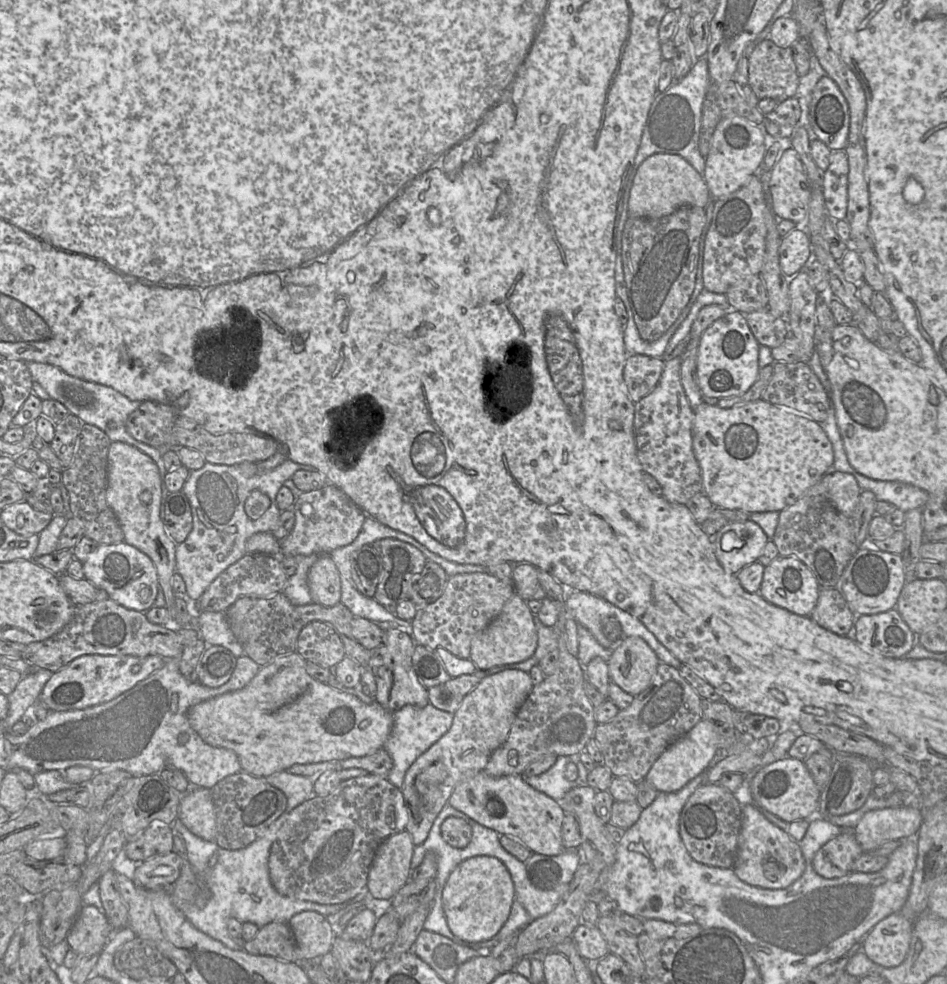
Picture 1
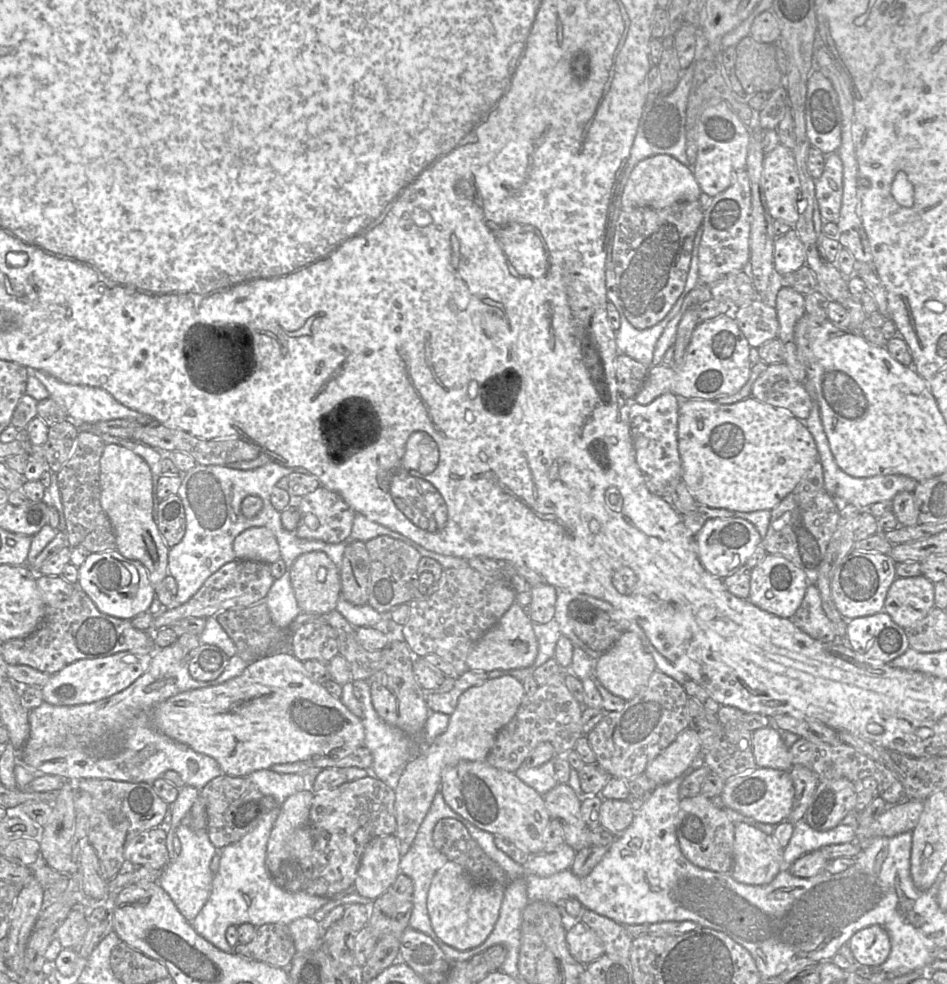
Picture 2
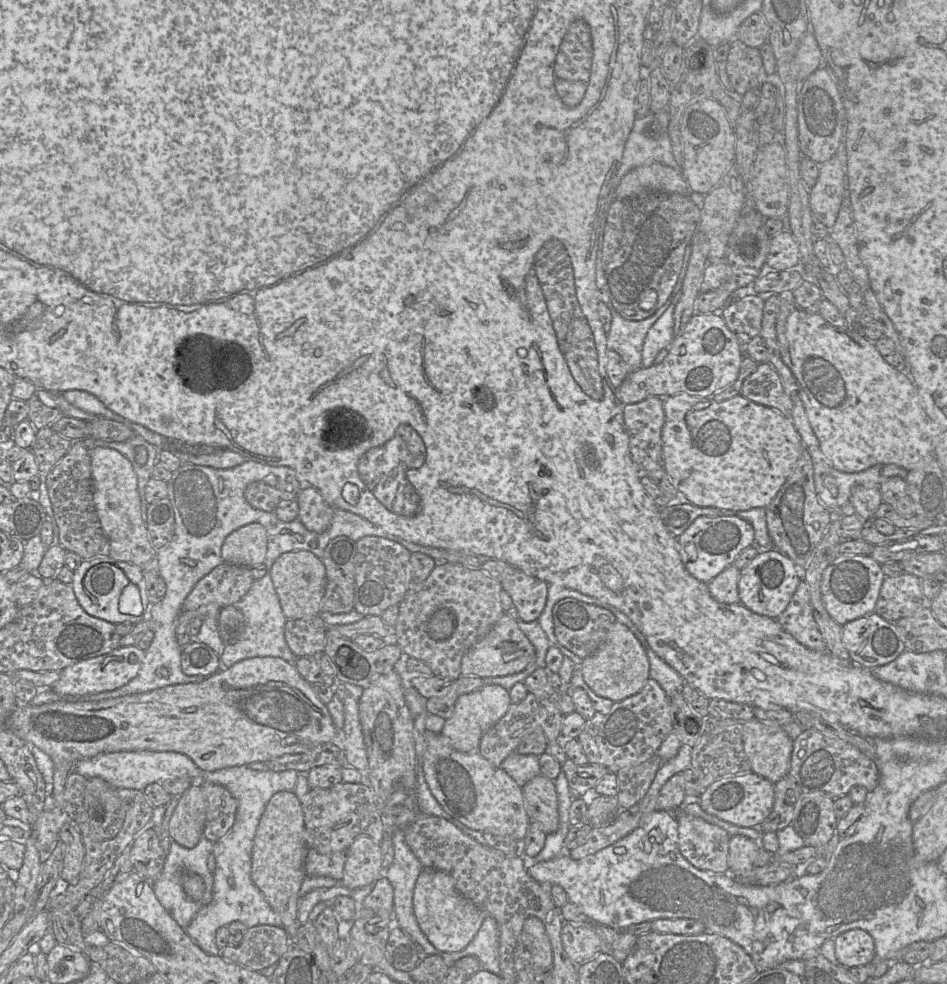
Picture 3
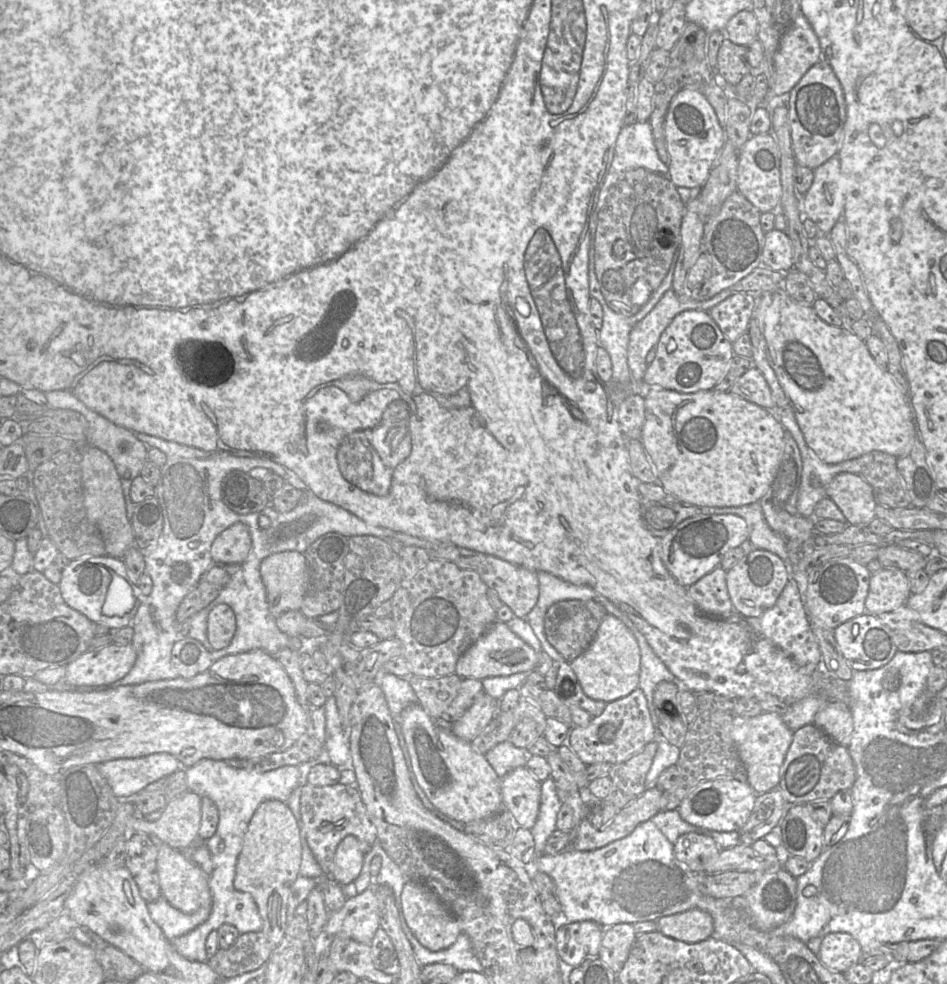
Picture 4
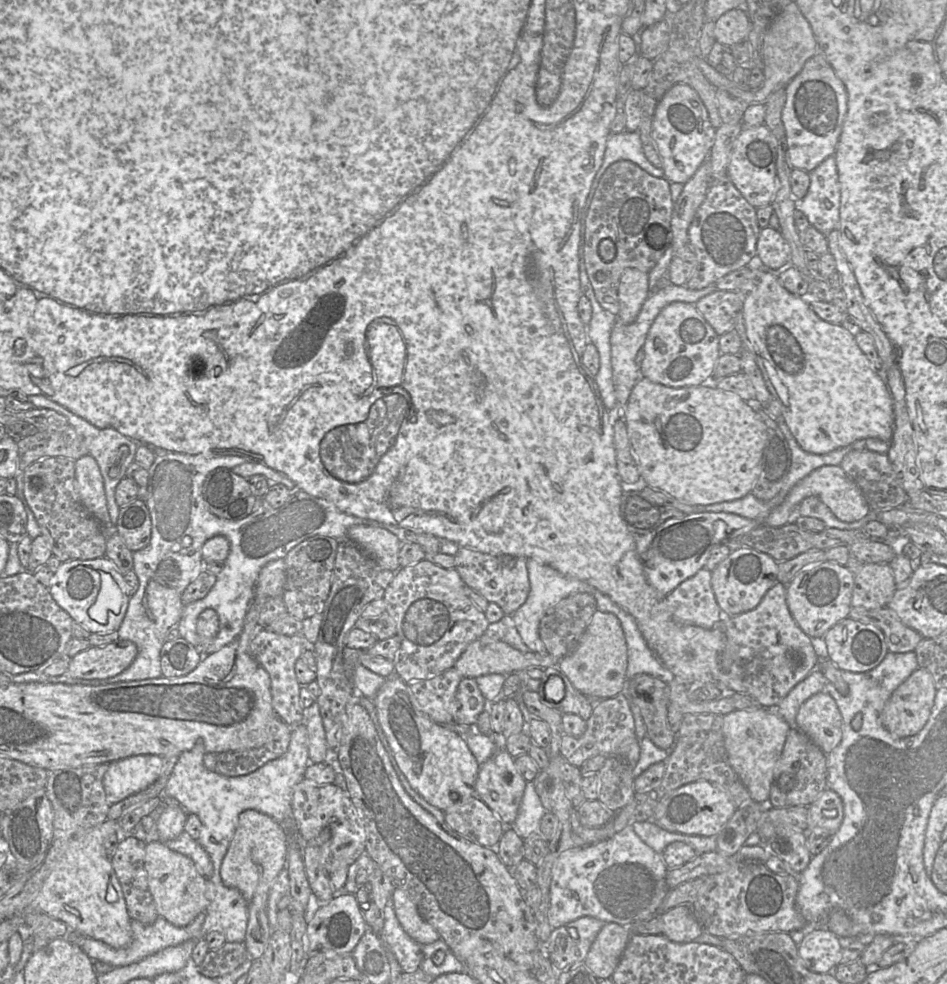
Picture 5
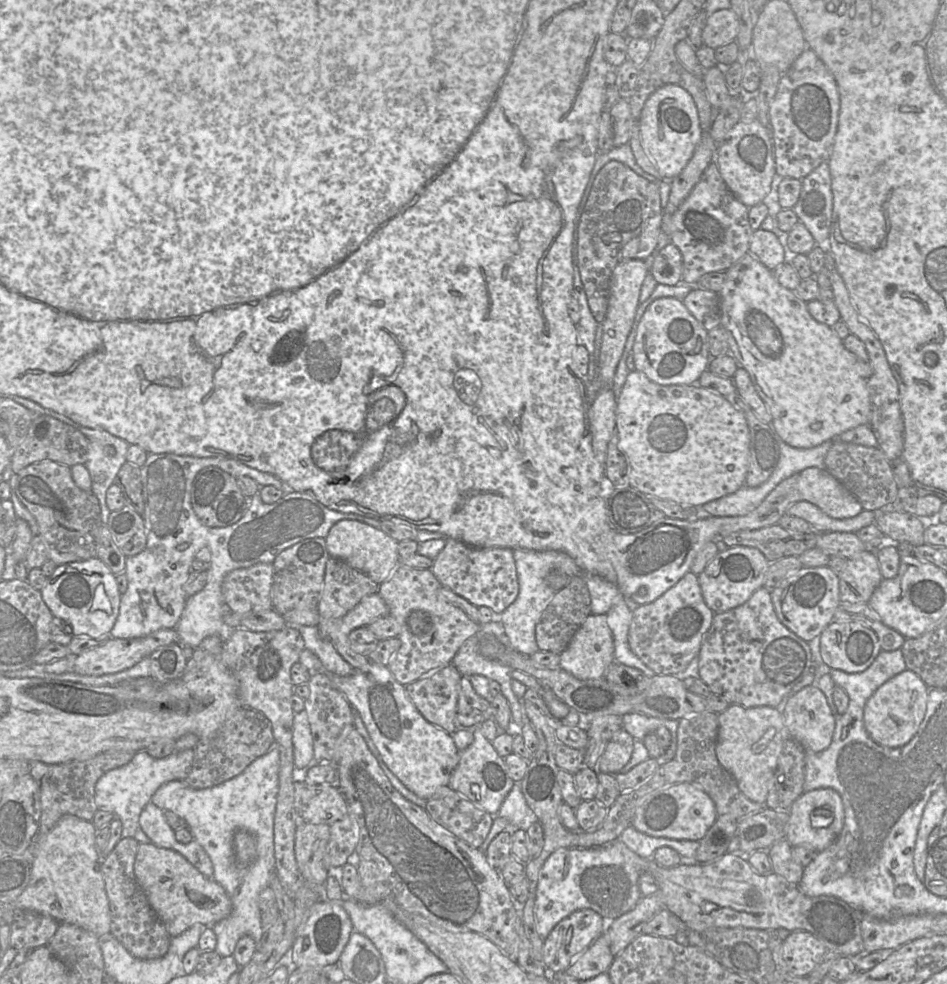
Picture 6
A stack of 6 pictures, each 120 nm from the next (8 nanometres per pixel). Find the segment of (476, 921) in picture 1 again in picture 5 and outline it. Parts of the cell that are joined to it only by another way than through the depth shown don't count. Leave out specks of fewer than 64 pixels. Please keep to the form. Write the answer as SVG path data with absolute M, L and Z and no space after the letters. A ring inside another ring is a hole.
M395 888L392 899L397 920L414 941L420 944L430 944L440 939L439 933L422 918L404 890Z

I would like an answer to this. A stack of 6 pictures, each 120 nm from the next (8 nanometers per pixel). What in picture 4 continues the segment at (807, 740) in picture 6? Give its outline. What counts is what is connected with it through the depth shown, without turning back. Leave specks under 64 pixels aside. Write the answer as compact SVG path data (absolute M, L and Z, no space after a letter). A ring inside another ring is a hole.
M828 701L814 716L813 724L838 744L847 747L852 739L853 719L849 706L840 701Z

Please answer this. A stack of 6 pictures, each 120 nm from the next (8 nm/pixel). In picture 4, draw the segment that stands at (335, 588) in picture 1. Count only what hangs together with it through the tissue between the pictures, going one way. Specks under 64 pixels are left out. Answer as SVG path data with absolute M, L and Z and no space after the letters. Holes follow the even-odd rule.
M284 551L266 557L260 565L260 575L273 617L300 609L308 589L308 570L303 553Z

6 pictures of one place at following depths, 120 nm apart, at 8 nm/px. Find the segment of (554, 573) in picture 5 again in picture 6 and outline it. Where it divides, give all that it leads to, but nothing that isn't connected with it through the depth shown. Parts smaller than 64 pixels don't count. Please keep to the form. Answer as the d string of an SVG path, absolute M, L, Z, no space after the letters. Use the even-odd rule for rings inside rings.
M517 548L513 550L513 556L519 582L518 596L500 615L496 616L501 620L512 648L530 656L540 650L536 642L536 625L557 592L548 584L548 576L553 571L561 572L568 577L583 576L583 571L567 553L561 551Z

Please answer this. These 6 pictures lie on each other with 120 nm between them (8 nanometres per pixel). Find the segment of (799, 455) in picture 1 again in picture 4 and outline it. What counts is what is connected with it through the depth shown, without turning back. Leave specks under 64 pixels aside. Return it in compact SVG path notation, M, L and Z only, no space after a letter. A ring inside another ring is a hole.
M647 387L645 395L645 422L642 428L641 443L654 468L657 483L669 494L675 496L681 503L697 507L740 507L759 502L769 490L778 469L783 451L783 436L785 428L770 413L760 406L748 402L730 392L714 390L683 394L661 387Z

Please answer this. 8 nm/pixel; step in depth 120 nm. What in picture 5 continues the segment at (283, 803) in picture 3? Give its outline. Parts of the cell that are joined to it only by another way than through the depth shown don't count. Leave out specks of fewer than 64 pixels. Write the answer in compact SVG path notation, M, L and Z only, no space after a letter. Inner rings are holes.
M256 810L243 811L220 868L223 884L237 889L248 902L248 925L244 944L249 960L259 960L271 935L276 931L277 906L268 907L271 886L286 867L288 832L284 826L270 816Z

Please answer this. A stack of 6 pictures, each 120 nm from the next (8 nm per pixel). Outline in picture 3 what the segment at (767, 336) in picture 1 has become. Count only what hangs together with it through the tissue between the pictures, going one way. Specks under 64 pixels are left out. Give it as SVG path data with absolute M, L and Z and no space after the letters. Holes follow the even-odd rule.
M747 295L732 304L726 304L721 311L713 314L721 315L727 328L736 336L739 343L745 346L754 337L760 336L764 306L765 301L759 296Z

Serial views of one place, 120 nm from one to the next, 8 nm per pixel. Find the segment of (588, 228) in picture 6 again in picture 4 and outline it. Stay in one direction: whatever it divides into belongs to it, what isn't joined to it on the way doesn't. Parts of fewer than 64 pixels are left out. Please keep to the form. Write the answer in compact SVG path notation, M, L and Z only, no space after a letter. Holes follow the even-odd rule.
M644 168L631 169L619 176L606 175L606 179L602 184L598 197L595 203L595 215L593 223L593 236L592 236L592 263L593 269L596 274L596 278L599 282L599 286L603 297L607 305L616 313L624 316L632 316L636 314L641 307L634 305L630 298L631 286L638 280L643 279L650 286L652 292L655 291L662 283L670 266L672 264L676 251L679 250L681 244L680 228L683 217L686 213L686 203L681 199L677 187L671 182L668 175L664 176L658 173L651 172Z

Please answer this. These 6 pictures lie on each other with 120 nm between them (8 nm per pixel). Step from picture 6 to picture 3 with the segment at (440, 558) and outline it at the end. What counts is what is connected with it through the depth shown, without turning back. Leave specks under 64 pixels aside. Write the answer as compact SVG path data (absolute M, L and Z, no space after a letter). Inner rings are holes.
M517 567L501 578L500 582L518 611L518 620L537 620L547 601L548 583L524 573Z

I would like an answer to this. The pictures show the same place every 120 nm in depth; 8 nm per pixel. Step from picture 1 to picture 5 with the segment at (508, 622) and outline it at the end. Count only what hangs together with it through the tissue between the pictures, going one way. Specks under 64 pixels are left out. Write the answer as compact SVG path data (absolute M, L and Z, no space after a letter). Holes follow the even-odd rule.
M483 633L467 646L454 668L463 678L476 678L487 674L525 672L530 667L556 667L559 660L549 653L521 652L505 642L494 641Z

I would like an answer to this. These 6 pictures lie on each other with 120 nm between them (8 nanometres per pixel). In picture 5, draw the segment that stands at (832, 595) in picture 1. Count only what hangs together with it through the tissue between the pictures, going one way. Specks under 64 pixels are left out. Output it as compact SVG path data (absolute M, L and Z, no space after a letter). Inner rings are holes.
M777 583L770 588L760 603L752 610L738 614L736 616L727 616L723 619L721 627L725 633L726 643L719 656L719 665L723 671L721 674L721 684L715 684L722 690L722 697L725 695L725 691L734 691L737 694L746 694L754 698L763 708L776 709L778 704L785 698L785 696L811 671L818 667L819 657L816 654L815 647L812 644L811 638L807 636L795 623L792 618L787 602L786 602L786 585Z

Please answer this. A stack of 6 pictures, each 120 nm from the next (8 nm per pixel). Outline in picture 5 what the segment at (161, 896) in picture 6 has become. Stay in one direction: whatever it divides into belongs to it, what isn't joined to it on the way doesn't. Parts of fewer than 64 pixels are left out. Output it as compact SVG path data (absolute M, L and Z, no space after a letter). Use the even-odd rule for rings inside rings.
M153 841L146 844L145 869L159 917L174 926L185 927L207 910L207 879L199 873L190 858L169 849L162 842Z

